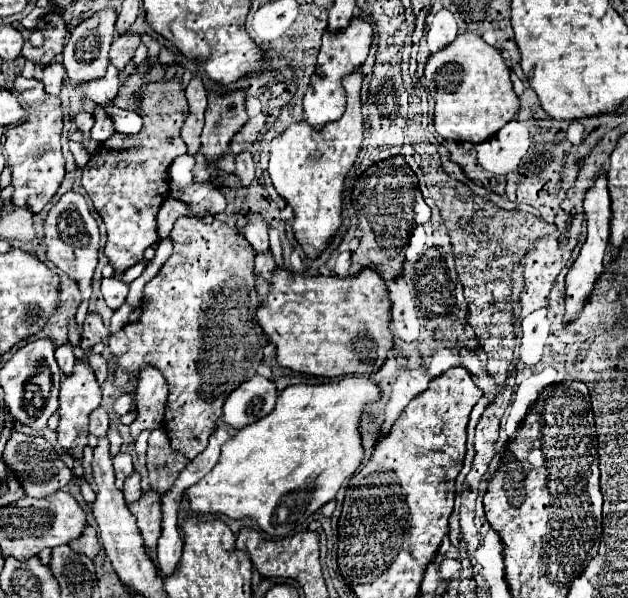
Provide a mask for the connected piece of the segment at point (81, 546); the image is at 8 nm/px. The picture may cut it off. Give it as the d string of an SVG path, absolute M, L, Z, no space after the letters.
M86 526L84 534L78 540L74 540L70 544L70 548L74 548L80 554L86 554L88 558L94 558L100 552L100 542L98 542L98 536L96 536L96 530L92 526Z

